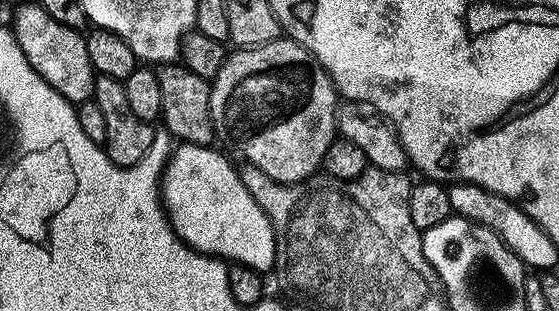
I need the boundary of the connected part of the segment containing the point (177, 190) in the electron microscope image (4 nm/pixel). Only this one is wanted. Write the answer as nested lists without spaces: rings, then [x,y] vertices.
[[[179,143],[171,152],[161,176],[161,202],[176,235],[194,251],[218,257],[231,263],[244,263],[254,271],[267,273],[277,263],[275,230],[269,217],[249,197],[249,189],[241,181],[236,164],[231,164],[214,146],[202,147],[192,143]]]

